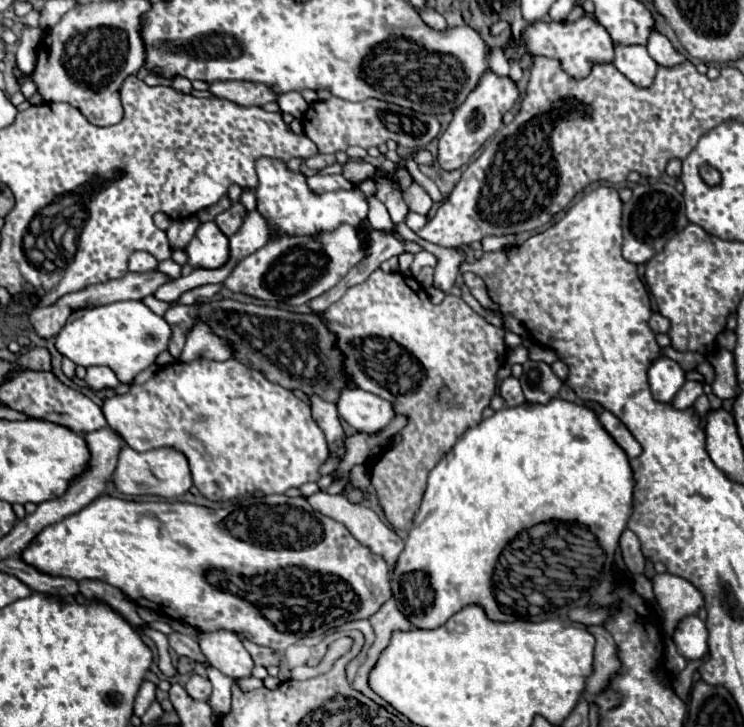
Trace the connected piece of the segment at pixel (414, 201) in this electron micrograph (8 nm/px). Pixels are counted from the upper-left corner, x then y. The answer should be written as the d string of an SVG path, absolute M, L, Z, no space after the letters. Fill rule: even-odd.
M413 183L413 185L403 193L403 199L405 199L405 203L407 203L407 207L409 207L411 211L417 211L417 213L421 213L421 215L427 215L429 209L431 209L431 205L433 205L431 197L429 197L417 183Z

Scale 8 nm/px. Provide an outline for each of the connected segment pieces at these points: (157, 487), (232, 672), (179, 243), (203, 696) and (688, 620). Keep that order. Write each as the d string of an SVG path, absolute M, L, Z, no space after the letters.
M127 445L121 447L121 453L117 457L117 467L113 471L113 483L115 483L115 489L123 495L133 495L133 497L137 497L137 495L157 495L157 497L165 497L165 499L181 497L193 485L187 459L179 451L163 447L163 449L139 453L139 451L135 451Z
M213 631L199 637L199 645L209 663L231 679L251 677L253 659L233 631Z
M195 215L181 219L181 221L173 221L171 227L167 229L167 237L169 237L171 247L173 249L185 249L187 243L193 239L197 227L199 227L199 219Z
M191 675L185 689L193 699L199 699L199 701L207 701L211 695L211 683L207 677L201 677L201 675Z
M689 615L677 625L673 641L677 645L677 651L687 661L695 661L707 653L707 649L709 649L707 637L709 637L709 633L707 633L705 623L697 615Z

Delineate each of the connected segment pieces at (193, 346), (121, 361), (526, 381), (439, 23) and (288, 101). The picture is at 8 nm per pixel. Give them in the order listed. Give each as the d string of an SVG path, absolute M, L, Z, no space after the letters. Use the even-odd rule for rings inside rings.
M197 323L193 331L187 335L179 361L195 361L201 357L213 361L225 361L233 357L233 349L229 341L211 333L211 329L205 323Z
M117 301L95 309L79 309L71 313L67 325L57 335L57 351L75 365L105 365L113 369L117 379L131 385L135 375L155 363L157 355L167 349L171 327L141 301Z
M525 361L523 375L519 377L521 389L529 403L547 403L557 397L563 381L543 361Z
M421 9L419 15L421 15L421 19L423 19L429 27L433 27L435 31L445 31L445 29L447 29L447 21L445 21L435 9Z
M297 91L279 95L279 97L277 97L277 103L279 103L279 109L281 109L283 113L291 113L295 119L303 119L305 109L309 107L309 105L305 103L305 99L303 99Z

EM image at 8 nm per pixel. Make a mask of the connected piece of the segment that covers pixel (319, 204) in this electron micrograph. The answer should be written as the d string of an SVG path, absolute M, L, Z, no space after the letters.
M259 157L255 161L259 185L255 189L257 197L257 211L265 217L269 225L269 239L277 239L281 235L303 237L303 235L319 235L323 231L333 231L337 225L353 225L357 235L361 237L361 245L369 247L369 233L363 229L363 221L369 213L369 197L375 195L377 187L373 179L363 179L355 183L351 189L337 189L315 193L307 183L303 183L303 173L289 171L287 163L273 157Z

